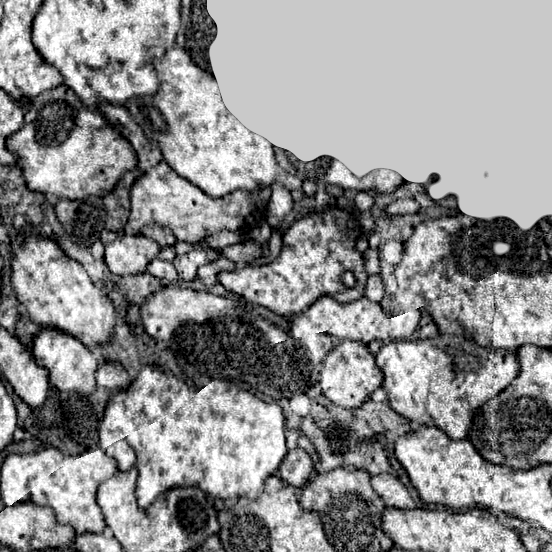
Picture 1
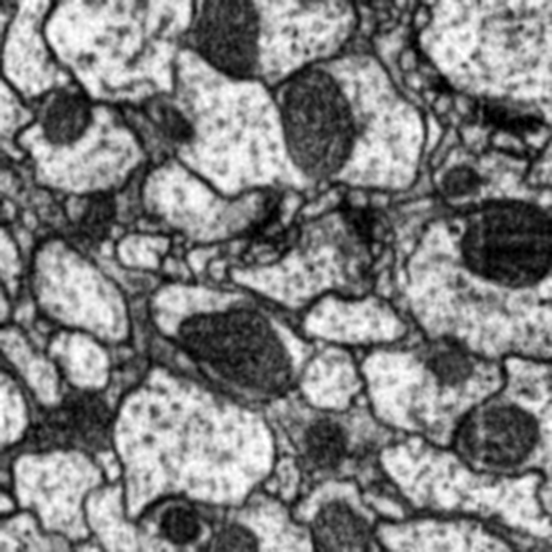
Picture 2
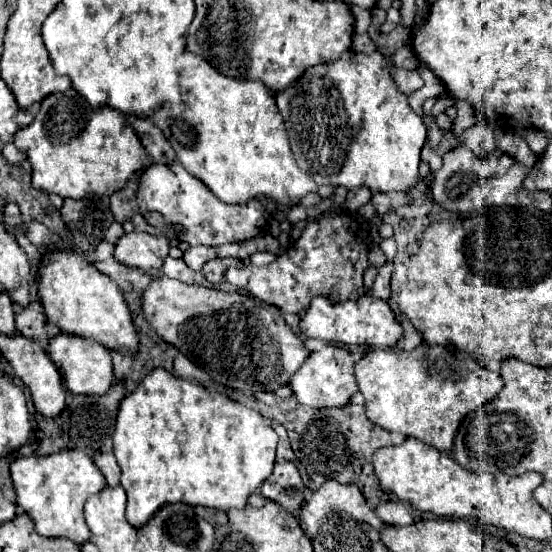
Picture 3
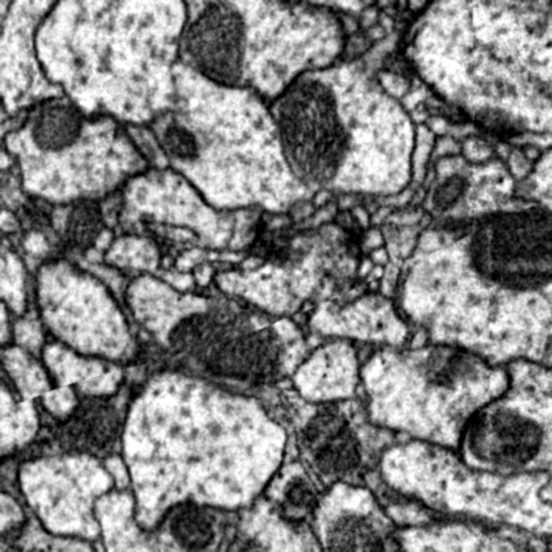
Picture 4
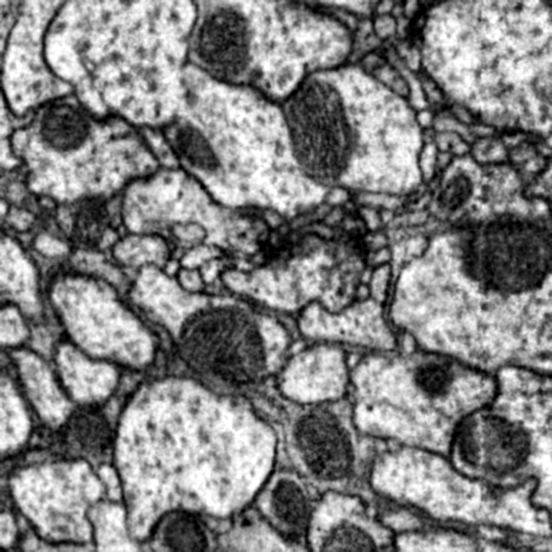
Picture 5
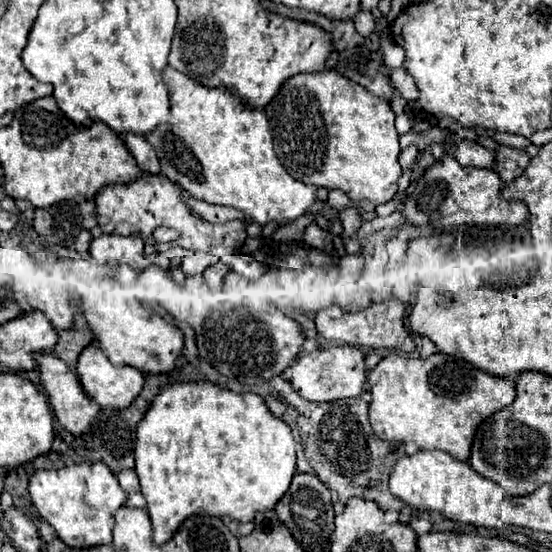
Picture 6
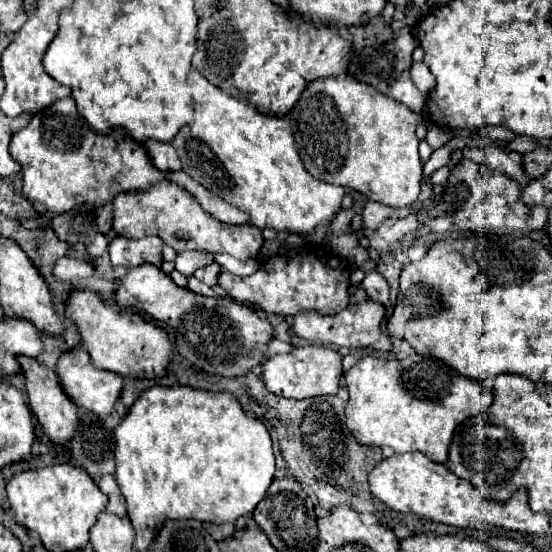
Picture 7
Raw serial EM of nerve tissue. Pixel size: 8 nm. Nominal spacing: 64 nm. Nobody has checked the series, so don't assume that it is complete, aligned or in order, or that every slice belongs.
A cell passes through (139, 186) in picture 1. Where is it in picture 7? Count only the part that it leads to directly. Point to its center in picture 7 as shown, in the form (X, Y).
(165, 210)

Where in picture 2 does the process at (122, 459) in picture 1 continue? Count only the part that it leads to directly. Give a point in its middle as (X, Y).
(107, 459)

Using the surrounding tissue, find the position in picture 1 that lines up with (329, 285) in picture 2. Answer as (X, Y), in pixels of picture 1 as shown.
(316, 291)

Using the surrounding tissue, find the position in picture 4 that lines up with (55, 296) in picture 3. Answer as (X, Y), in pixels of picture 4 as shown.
(47, 299)

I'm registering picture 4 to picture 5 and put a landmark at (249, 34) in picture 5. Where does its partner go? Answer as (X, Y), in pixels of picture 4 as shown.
(241, 37)

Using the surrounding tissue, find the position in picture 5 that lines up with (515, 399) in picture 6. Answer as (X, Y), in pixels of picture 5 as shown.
(494, 399)

